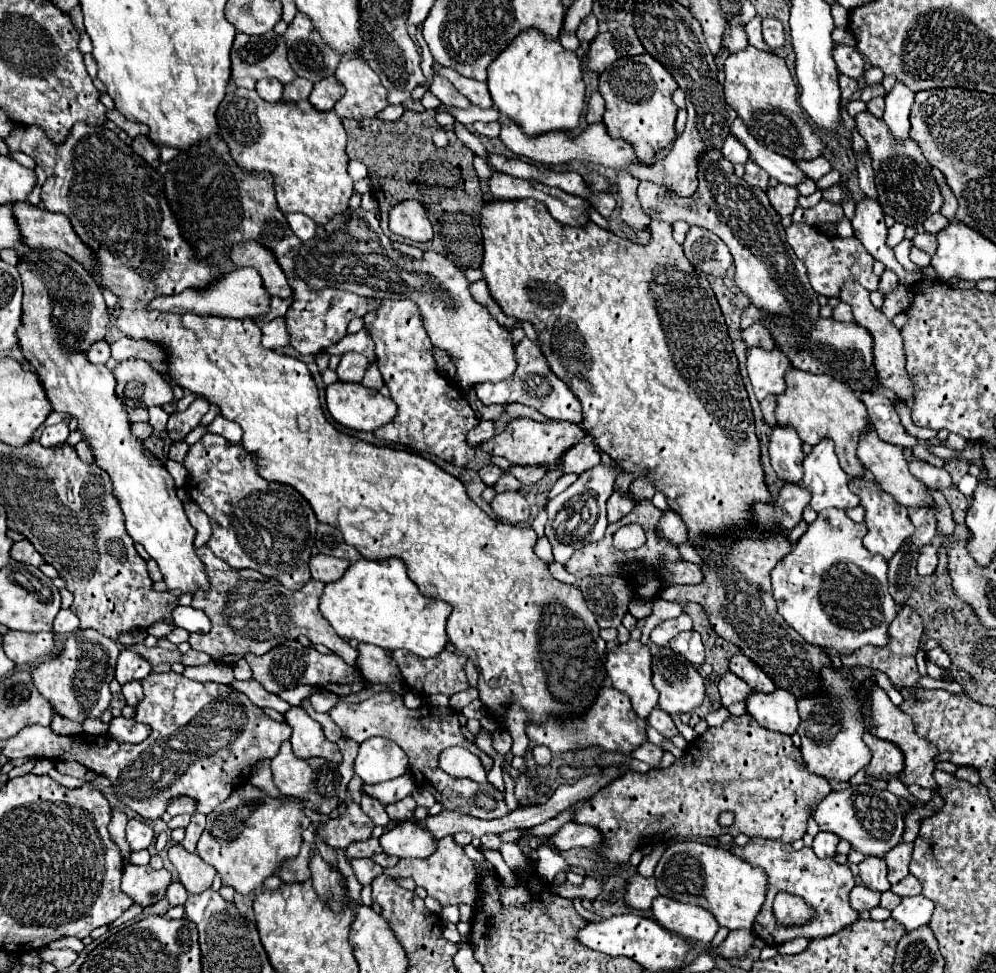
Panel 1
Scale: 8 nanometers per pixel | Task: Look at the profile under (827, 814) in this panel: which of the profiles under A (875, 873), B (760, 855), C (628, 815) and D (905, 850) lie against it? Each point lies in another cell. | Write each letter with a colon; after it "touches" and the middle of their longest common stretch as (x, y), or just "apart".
A: touches (875, 856)
B: apart
C: touches (819, 802)
D: touches (891, 848)

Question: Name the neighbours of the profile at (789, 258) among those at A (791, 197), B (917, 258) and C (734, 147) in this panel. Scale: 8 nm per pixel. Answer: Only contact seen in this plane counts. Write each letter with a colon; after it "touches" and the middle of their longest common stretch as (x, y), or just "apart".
A: touches (771, 204)
B: apart
C: touches (726, 158)

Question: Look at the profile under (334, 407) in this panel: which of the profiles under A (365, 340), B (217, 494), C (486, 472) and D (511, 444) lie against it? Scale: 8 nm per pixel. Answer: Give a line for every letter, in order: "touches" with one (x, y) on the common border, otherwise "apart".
A: apart
B: apart
C: apart
D: apart

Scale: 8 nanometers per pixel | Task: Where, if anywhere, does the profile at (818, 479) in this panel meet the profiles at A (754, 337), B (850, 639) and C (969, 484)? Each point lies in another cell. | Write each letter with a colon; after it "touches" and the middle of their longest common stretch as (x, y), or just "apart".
A: apart
B: touches (832, 507)
C: apart

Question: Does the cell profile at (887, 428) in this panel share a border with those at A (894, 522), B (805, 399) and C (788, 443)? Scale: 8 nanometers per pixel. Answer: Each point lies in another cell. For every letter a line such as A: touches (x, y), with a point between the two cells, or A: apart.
A: apart
B: touches (865, 408)
C: apart

